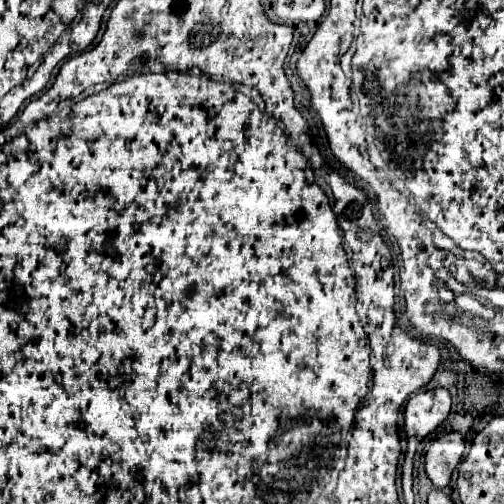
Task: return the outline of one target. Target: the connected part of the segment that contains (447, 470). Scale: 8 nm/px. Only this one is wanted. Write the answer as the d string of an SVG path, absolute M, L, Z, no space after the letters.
M448 432L436 438L424 456L426 474L434 486L444 488L450 482L454 468L464 456L464 436L460 432Z

